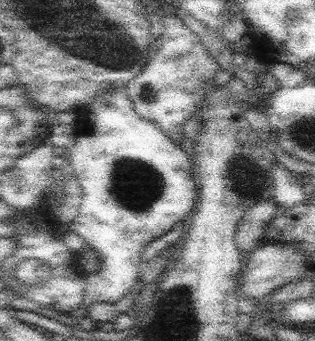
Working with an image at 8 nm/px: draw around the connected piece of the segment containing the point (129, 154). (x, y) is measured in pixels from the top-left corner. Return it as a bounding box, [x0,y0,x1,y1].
[63,86,199,321]

